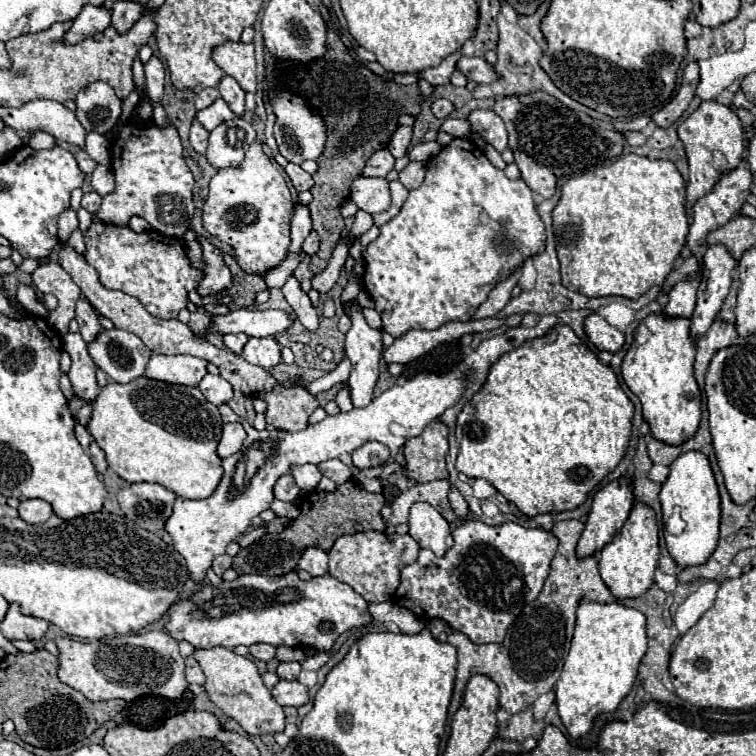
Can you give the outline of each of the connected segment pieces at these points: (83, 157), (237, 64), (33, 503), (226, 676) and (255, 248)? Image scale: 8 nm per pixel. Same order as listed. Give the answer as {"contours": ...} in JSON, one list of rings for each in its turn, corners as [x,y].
{"contours":[[[[79,150],[79,152],[75,154],[75,158],[77,158],[79,168],[81,168],[85,174],[93,174],[93,170],[95,170],[97,162],[95,162],[95,160],[91,160],[91,158],[87,156],[87,152],[85,152],[85,150]]],[[[243,42],[221,44],[213,50],[213,60],[227,76],[235,78],[245,92],[255,92],[257,76],[255,76],[253,44]]],[[[23,500],[17,510],[19,518],[23,518],[27,524],[41,524],[49,516],[53,516],[53,510],[45,500]]],[[[207,648],[207,650],[195,650],[193,658],[199,662],[207,682],[205,690],[213,704],[217,704],[229,718],[237,720],[239,726],[249,736],[261,736],[261,734],[275,734],[283,732],[285,728],[285,714],[283,708],[275,702],[271,692],[265,688],[257,666],[243,656],[237,656],[233,650],[227,648]]],[[[253,142],[251,148],[245,154],[245,160],[243,160],[241,166],[223,168],[211,178],[209,194],[207,194],[207,200],[205,200],[205,204],[201,208],[201,220],[203,220],[203,228],[211,236],[219,238],[221,242],[225,242],[225,244],[229,244],[233,248],[235,260],[237,260],[239,268],[243,272],[261,274],[261,272],[267,272],[267,270],[279,266],[289,254],[291,212],[293,212],[293,200],[291,200],[291,192],[287,188],[285,178],[275,168],[271,158],[265,156],[265,152],[261,150],[261,144]]]]}

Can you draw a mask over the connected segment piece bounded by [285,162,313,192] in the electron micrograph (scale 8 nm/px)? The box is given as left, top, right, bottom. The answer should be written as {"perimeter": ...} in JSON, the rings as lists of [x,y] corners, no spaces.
{"perimeter":[[[287,164],[285,166],[285,172],[289,174],[289,178],[291,178],[291,182],[293,182],[293,186],[297,188],[297,192],[303,192],[303,190],[309,190],[311,186],[313,186],[313,178],[311,178],[311,174],[307,174],[301,166],[297,166],[297,164]]]}

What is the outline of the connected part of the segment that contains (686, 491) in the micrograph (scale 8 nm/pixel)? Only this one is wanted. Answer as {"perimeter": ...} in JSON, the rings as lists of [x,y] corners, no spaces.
{"perimeter":[[[701,452],[681,454],[671,464],[671,472],[669,472],[669,478],[665,480],[665,484],[661,486],[659,500],[661,500],[663,520],[667,520],[671,516],[671,510],[675,506],[679,506],[681,508],[681,518],[687,524],[681,534],[665,536],[667,550],[669,550],[671,558],[675,560],[675,564],[679,568],[705,564],[705,560],[709,560],[709,556],[713,554],[713,550],[717,546],[717,540],[719,540],[719,516],[721,516],[719,492],[717,492],[715,476],[711,472],[711,464],[709,464],[707,456],[701,454]]]}

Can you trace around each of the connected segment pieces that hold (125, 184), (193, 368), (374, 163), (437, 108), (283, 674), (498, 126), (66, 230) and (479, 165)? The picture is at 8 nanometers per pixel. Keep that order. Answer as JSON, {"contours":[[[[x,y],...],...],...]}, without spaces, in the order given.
{"contours":[[[[125,124],[111,144],[111,168],[115,174],[115,192],[103,198],[97,216],[107,224],[127,226],[131,216],[145,218],[153,230],[169,238],[181,238],[193,218],[193,174],[183,160],[183,146],[173,126],[161,130],[151,124],[143,130]]],[[[153,354],[145,370],[145,378],[183,386],[197,386],[205,374],[207,374],[207,362],[195,356]]],[[[387,148],[383,150],[377,150],[365,164],[363,168],[363,176],[369,176],[369,178],[385,178],[389,174],[389,170],[393,168],[395,164],[395,158],[391,156],[391,152]]],[[[439,98],[439,100],[435,100],[433,104],[431,104],[431,110],[433,110],[433,114],[435,114],[435,118],[439,118],[439,120],[445,120],[451,112],[453,112],[453,104],[449,102],[449,100],[443,100],[443,98]]],[[[281,662],[277,668],[277,674],[281,680],[297,680],[299,672],[301,672],[299,662]]],[[[473,110],[467,120],[471,128],[477,130],[485,138],[485,142],[491,144],[497,152],[503,152],[507,148],[505,124],[493,110]]],[[[71,208],[65,210],[58,220],[58,238],[61,238],[63,242],[69,238],[69,234],[77,228],[77,214],[71,210]]],[[[453,138],[427,162],[423,184],[409,192],[401,212],[379,230],[379,236],[365,252],[363,286],[375,300],[383,330],[393,338],[409,328],[433,330],[445,322],[471,320],[475,310],[499,282],[529,256],[535,256],[545,248],[545,226],[537,216],[531,188],[523,180],[509,180],[469,138]]]]}

